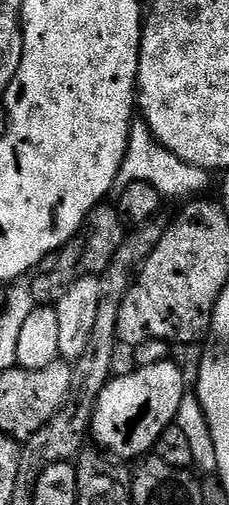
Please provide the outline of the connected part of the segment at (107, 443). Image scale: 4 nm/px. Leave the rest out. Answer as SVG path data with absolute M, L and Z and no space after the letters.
M175 360L131 368L128 374L120 378L119 375L112 377L105 384L95 411L91 413L89 434L92 439L95 437L94 445L104 451L112 450L107 452L119 460L138 460L150 455L161 432L165 432L165 428L174 423L184 393L183 370Z

